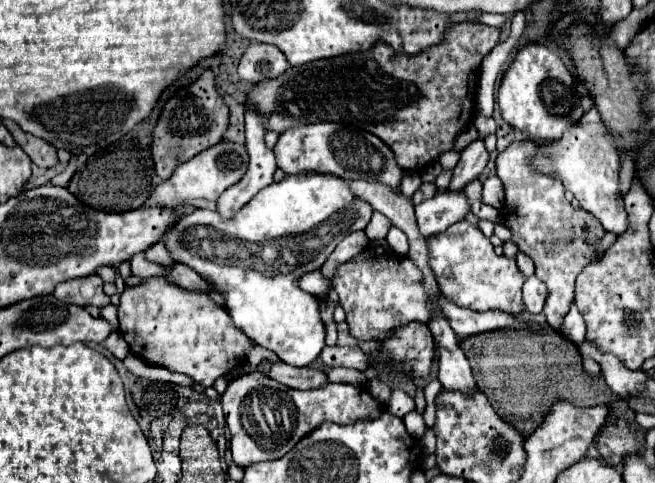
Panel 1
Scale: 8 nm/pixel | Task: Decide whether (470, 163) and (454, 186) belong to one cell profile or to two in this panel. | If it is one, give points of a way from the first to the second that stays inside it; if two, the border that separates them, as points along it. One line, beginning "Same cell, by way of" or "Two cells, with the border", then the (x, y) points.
Same cell, by way of (465, 175)

